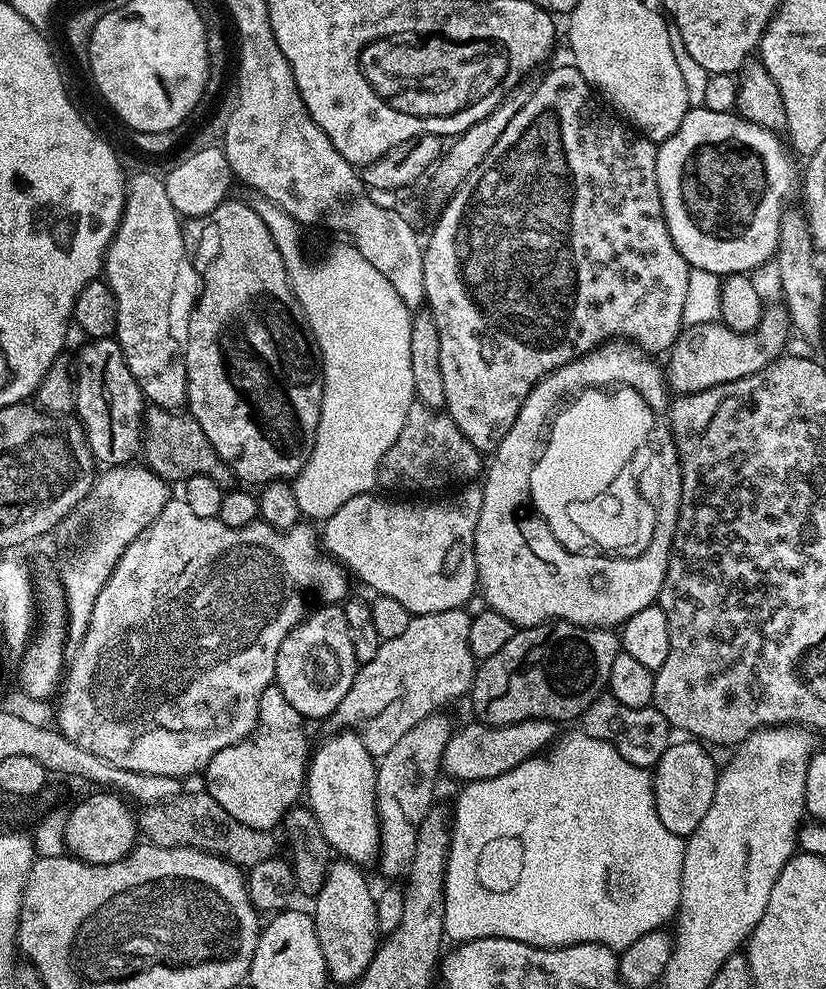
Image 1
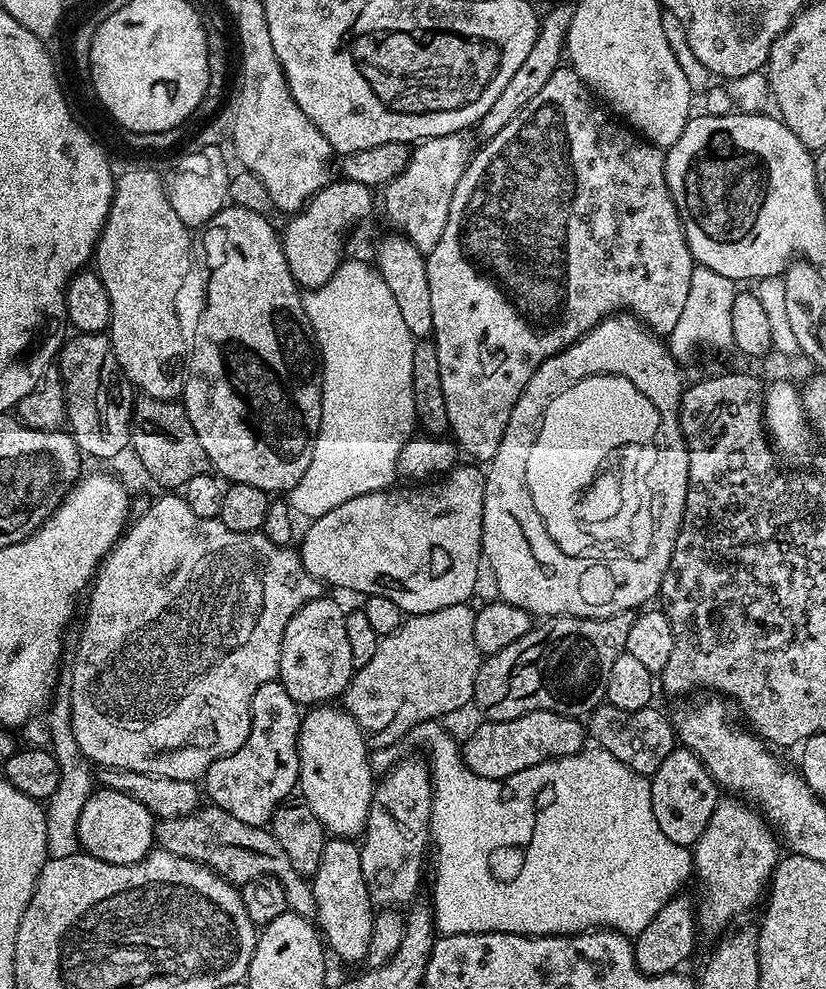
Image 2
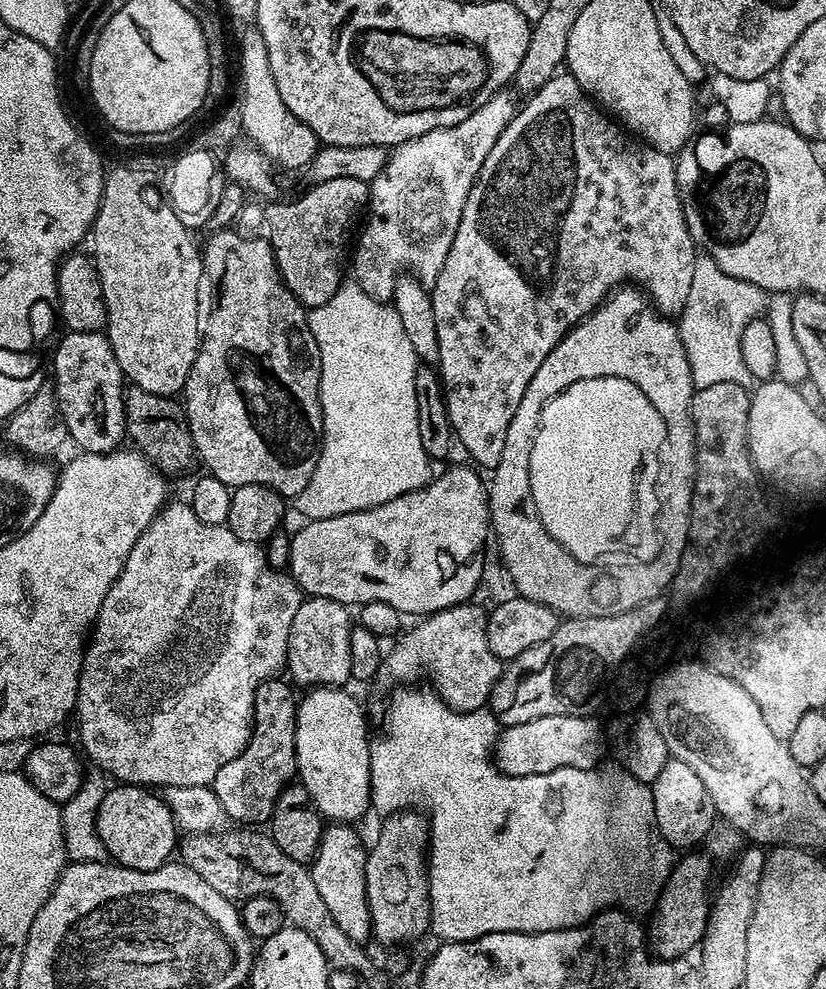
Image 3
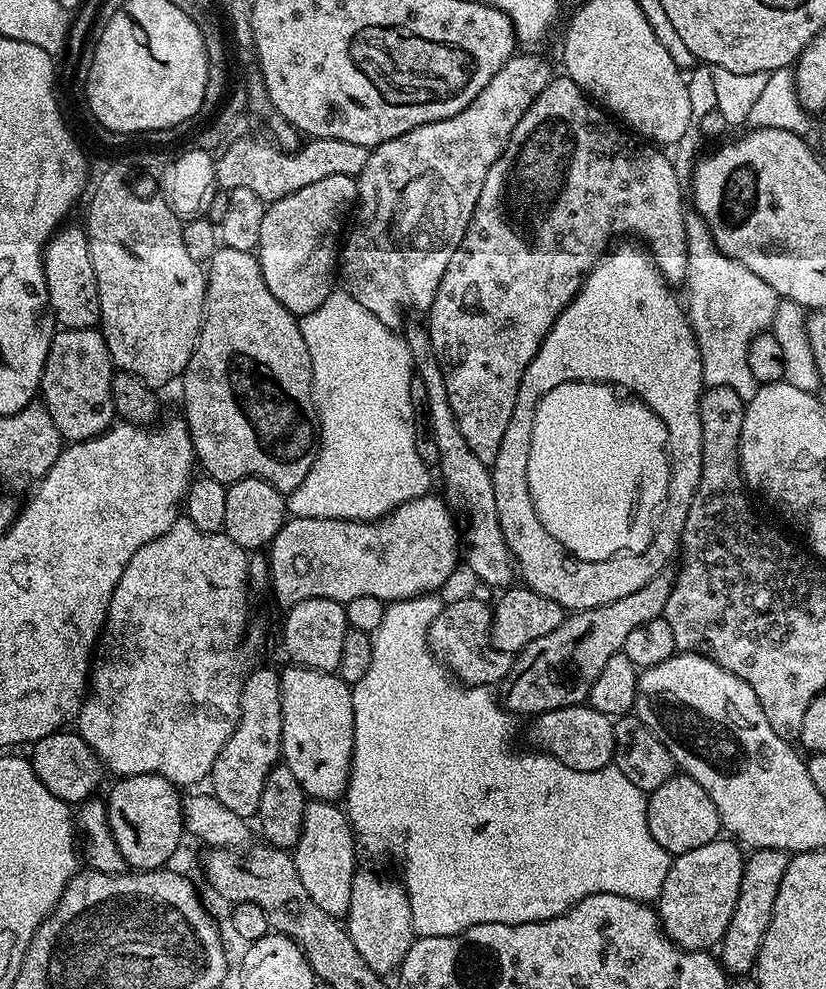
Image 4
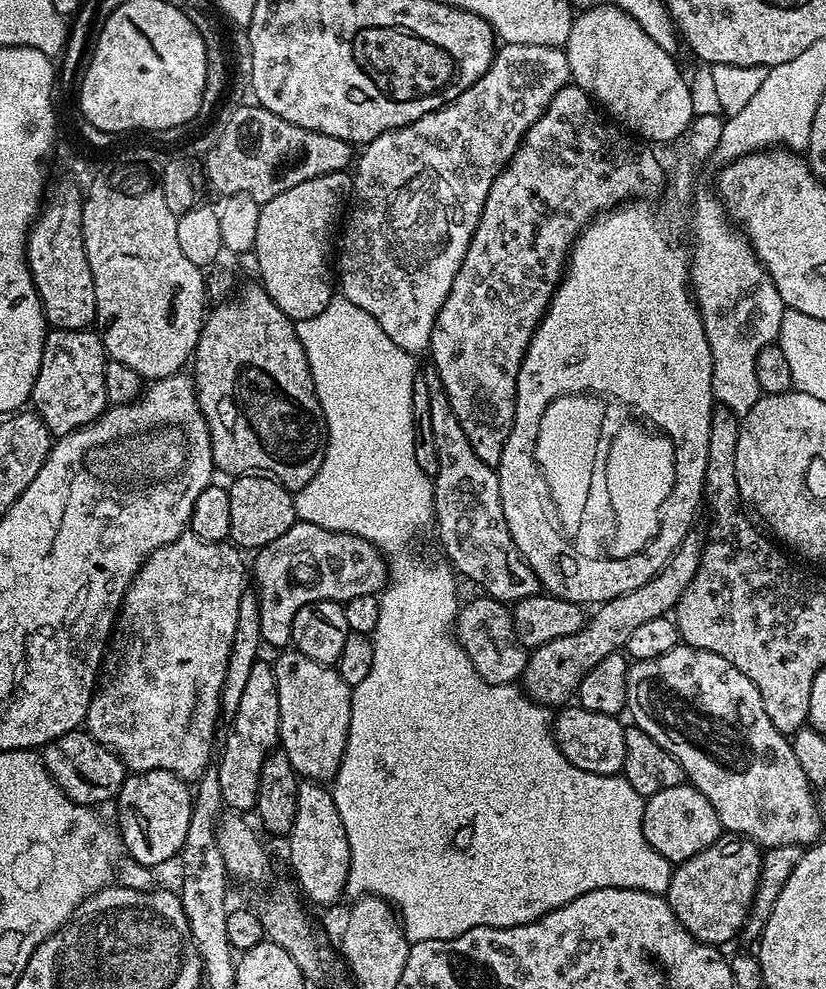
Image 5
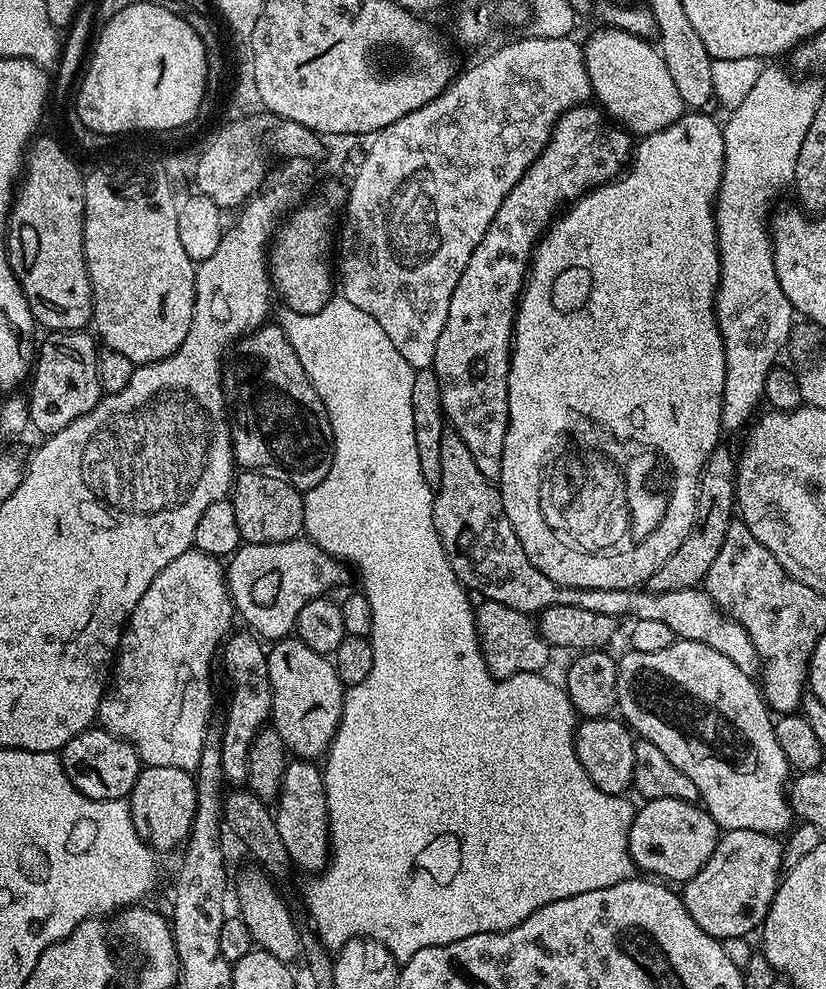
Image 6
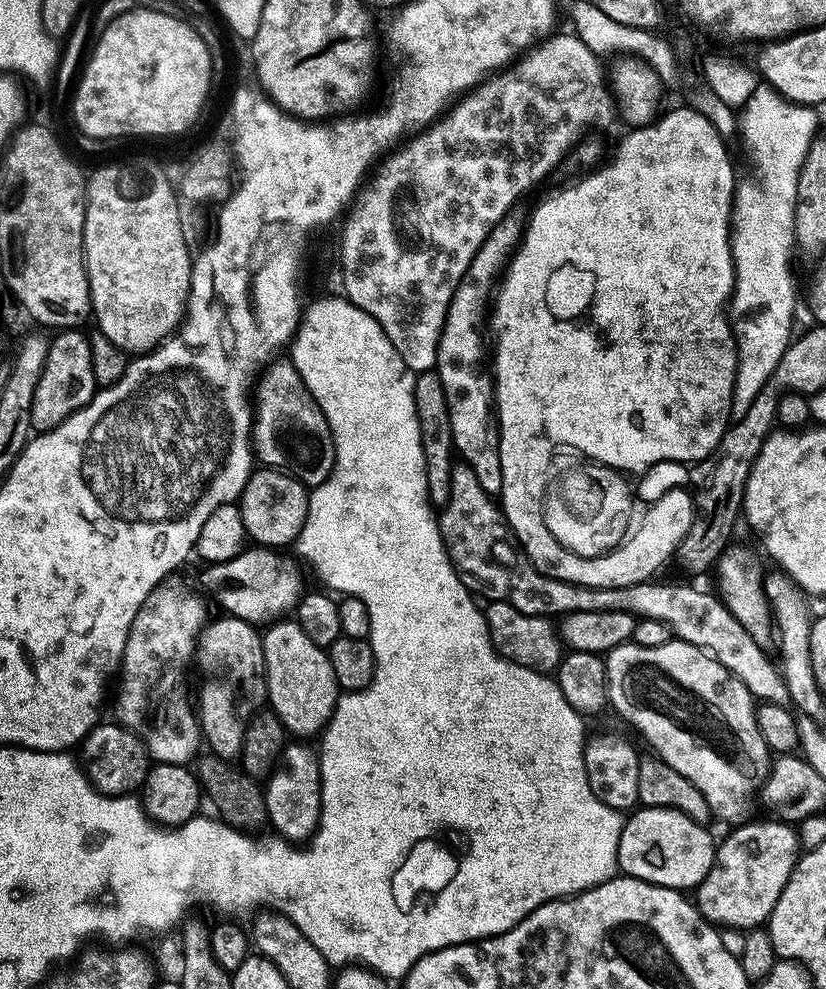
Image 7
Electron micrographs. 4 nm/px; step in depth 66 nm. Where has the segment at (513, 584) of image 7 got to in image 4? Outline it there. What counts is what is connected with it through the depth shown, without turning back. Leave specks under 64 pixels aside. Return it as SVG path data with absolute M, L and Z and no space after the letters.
M412 324L406 331L408 349L415 375L422 378L422 386L426 386L428 399L428 417L432 427L432 437L438 446L440 462L438 471L444 479L442 495L449 505L462 517L468 525L463 525L462 540L466 545L466 564L468 568L484 584L495 590L503 590L513 583L512 575L518 572L508 537L502 534L502 526L498 518L498 502L496 501L496 482L489 465L484 464L474 455L474 450L466 446L466 438L462 438L462 430L458 430L458 422L454 418L454 410L450 410L450 398L446 394L446 378L442 378L442 366L436 357L434 346L430 342L427 327Z

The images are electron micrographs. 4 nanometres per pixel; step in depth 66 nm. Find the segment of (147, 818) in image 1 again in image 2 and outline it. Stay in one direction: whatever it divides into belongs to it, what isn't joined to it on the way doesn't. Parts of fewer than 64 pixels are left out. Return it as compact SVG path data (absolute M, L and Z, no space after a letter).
M201 806L185 816L160 820L156 825L156 844L165 852L178 854L178 858L190 858L205 864L229 884L239 886L259 876L272 876L284 888L291 911L297 912L299 916L315 917L316 899L311 883L299 876L294 866L290 866L286 850L278 846L267 827L255 828L246 822L238 822L238 818L234 818L234 814L226 814L226 810Z

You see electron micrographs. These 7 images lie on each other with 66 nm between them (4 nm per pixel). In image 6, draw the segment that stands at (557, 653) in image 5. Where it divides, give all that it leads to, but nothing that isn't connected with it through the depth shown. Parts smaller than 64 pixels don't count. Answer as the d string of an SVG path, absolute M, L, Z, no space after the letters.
M717 446L708 455L704 470L700 474L700 483L696 490L696 513L694 526L690 526L690 534L682 541L682 546L662 562L660 568L650 574L646 585L649 592L669 592L670 590L686 590L700 588L706 574L718 558L718 550L722 550L722 542L726 542L726 534L734 522L736 508L736 461L737 457L725 446Z

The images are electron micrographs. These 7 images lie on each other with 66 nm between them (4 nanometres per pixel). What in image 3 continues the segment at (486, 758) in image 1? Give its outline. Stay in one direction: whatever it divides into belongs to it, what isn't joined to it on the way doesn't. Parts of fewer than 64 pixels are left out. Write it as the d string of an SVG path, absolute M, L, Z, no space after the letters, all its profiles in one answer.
M550 714L530 718L530 722L509 724L494 740L494 766L505 776L540 774L555 768L595 768L606 756L606 732L592 714L571 716Z

